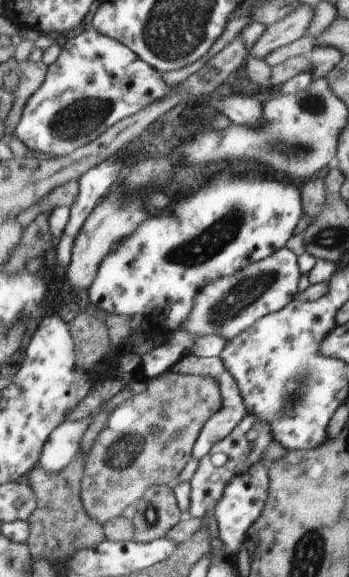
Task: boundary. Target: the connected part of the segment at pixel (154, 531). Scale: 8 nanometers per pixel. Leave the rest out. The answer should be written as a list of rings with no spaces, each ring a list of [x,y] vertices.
[[[167,484],[152,486],[137,504],[137,510],[133,519],[135,525],[133,541],[137,543],[151,543],[165,538],[183,519],[173,486]]]

